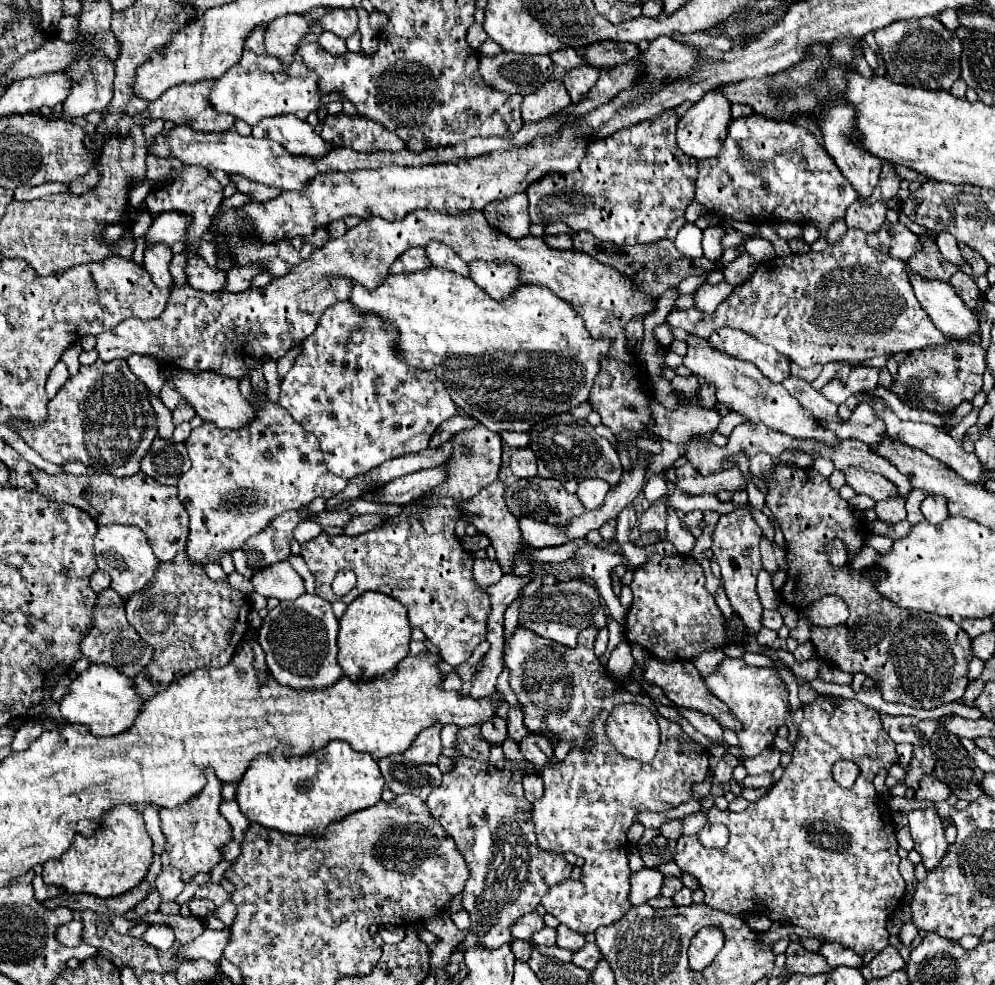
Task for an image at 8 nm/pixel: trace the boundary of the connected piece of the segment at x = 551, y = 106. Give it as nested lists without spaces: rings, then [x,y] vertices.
[[[549,79],[535,93],[531,93],[523,99],[523,105],[521,105],[523,121],[537,123],[537,121],[547,119],[549,115],[561,111],[569,103],[571,103],[571,99],[569,99],[569,93],[565,91],[565,85],[557,79]]]

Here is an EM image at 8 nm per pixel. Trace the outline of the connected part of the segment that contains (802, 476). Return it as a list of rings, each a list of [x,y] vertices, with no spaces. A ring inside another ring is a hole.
[[[777,463],[777,469],[767,489],[769,489],[767,507],[777,517],[777,523],[787,541],[785,557],[787,557],[789,569],[787,569],[787,581],[779,591],[781,599],[789,603],[795,611],[807,613],[815,601],[819,601],[823,595],[833,593],[843,597],[851,609],[851,615],[843,625],[837,625],[837,627],[811,625],[811,643],[815,645],[817,655],[845,673],[859,673],[859,671],[865,673],[877,683],[877,687],[883,693],[883,699],[891,703],[903,703],[917,709],[935,709],[935,707],[961,699],[967,689],[967,663],[973,657],[969,635],[965,635],[965,631],[949,617],[929,615],[927,611],[905,611],[903,607],[897,607],[897,603],[889,603],[889,599],[885,599],[883,595],[877,595],[877,591],[873,591],[873,583],[869,583],[869,579],[861,575],[861,571],[865,569],[859,569],[859,571],[853,569],[853,559],[865,547],[869,529],[863,519],[853,515],[853,509],[849,507],[847,501],[839,497],[839,491],[831,489],[829,481],[823,479],[813,467],[795,469],[781,463]],[[833,539],[841,539],[847,545],[847,563],[843,567],[835,567],[829,561],[827,543]]]

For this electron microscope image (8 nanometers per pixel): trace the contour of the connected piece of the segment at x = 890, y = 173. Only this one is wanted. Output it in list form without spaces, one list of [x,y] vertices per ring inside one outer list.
[[[883,163],[883,171],[879,175],[877,187],[873,189],[869,199],[861,199],[861,201],[863,203],[875,203],[875,201],[883,201],[885,203],[885,201],[889,201],[891,197],[897,195],[899,183],[901,183],[901,177],[893,171],[893,167],[889,163]]]

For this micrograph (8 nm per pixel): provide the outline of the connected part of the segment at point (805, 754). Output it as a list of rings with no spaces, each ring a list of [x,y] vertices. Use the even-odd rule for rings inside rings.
[[[815,699],[803,705],[803,723],[795,741],[793,761],[783,771],[783,777],[759,801],[749,803],[741,813],[719,809],[713,805],[707,813],[711,823],[725,823],[731,831],[731,841],[725,849],[705,849],[697,835],[679,837],[675,863],[683,873],[693,875],[705,891],[705,905],[731,915],[761,913],[771,921],[789,923],[807,929],[813,937],[835,941],[857,955],[869,951],[881,953],[889,941],[885,923],[897,909],[905,881],[899,873],[899,855],[895,839],[895,823],[887,803],[877,795],[873,777],[891,763],[897,763],[896,743],[881,727],[879,711],[855,699]],[[837,759],[853,759],[861,767],[861,775],[851,789],[843,789],[833,781],[833,763]]]

